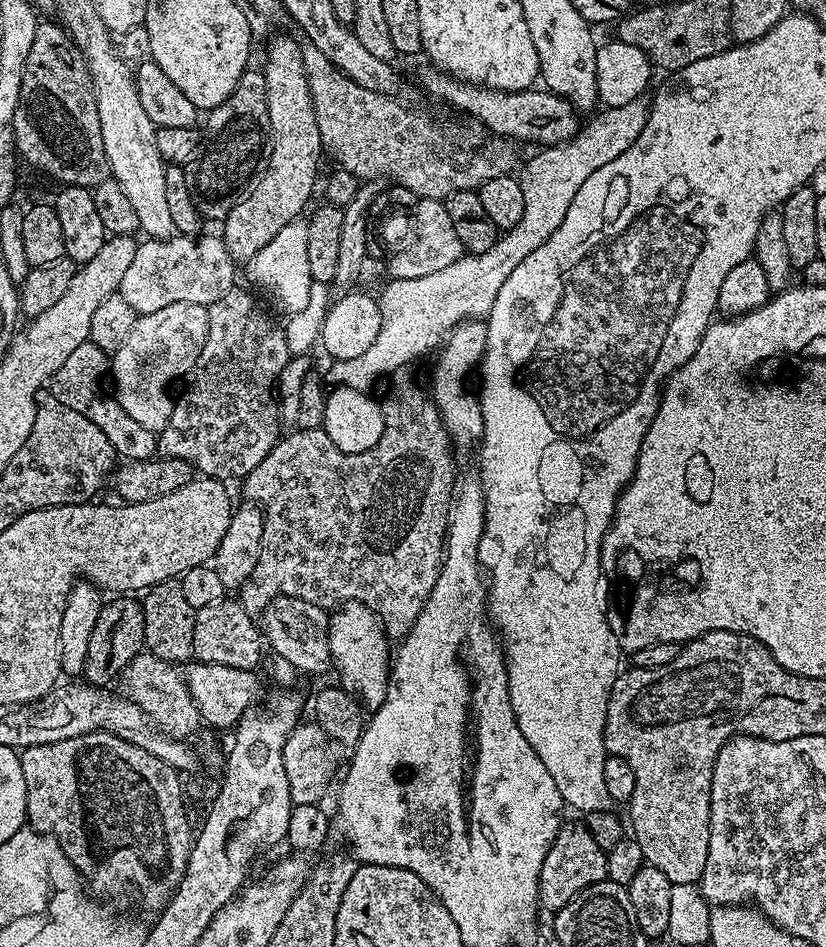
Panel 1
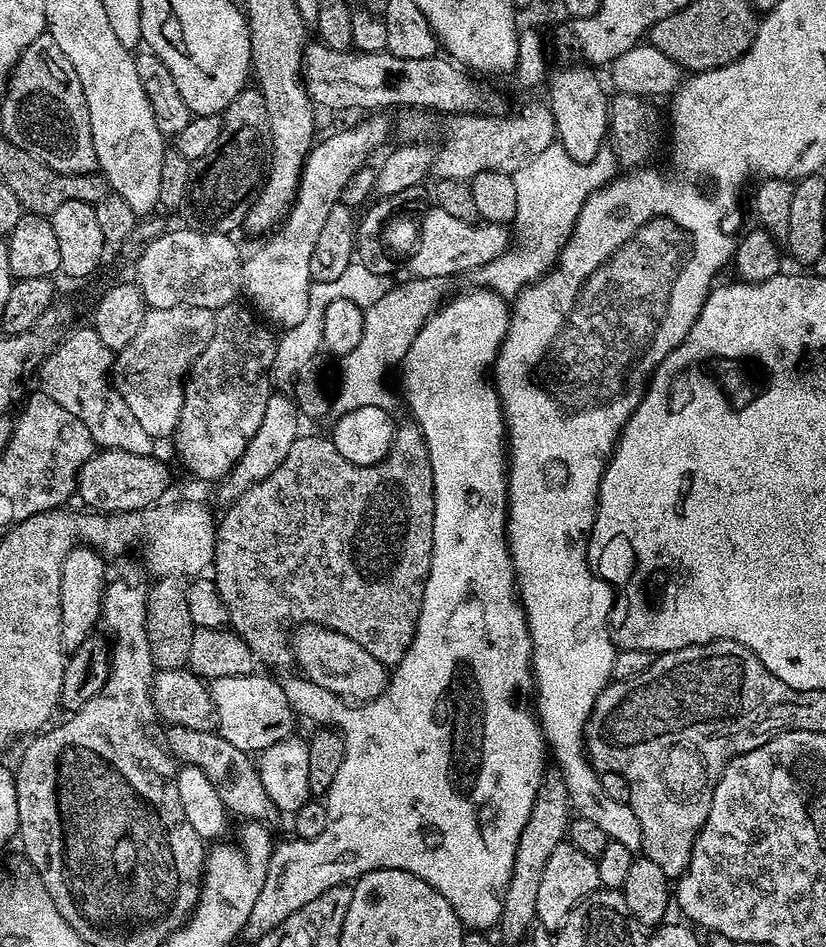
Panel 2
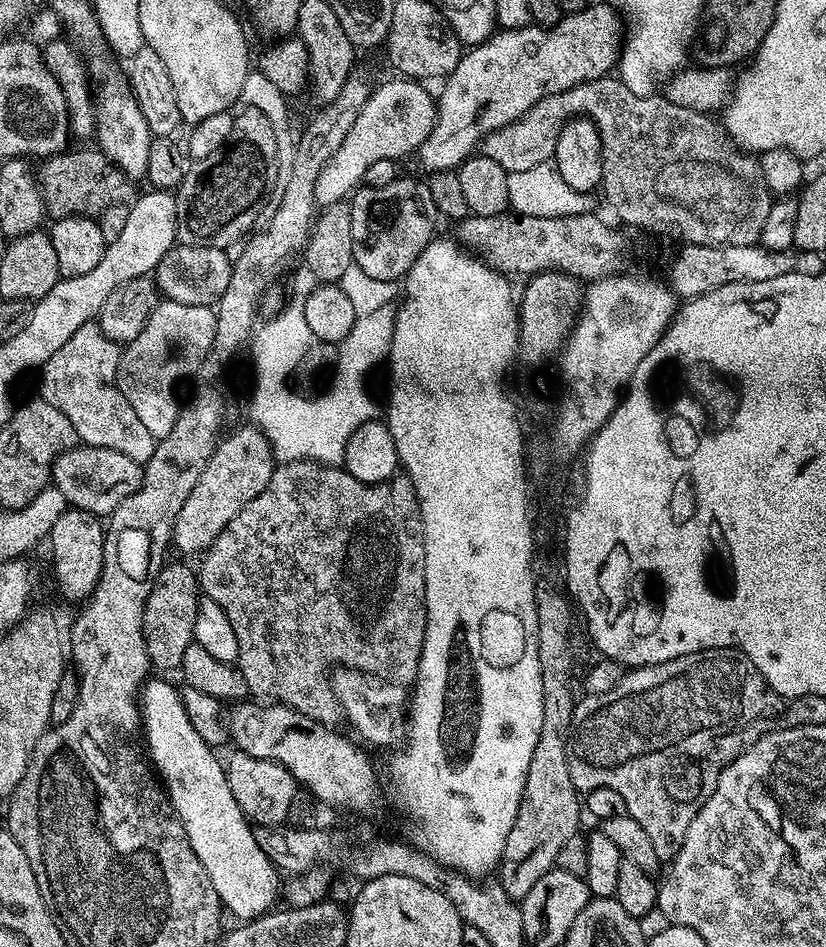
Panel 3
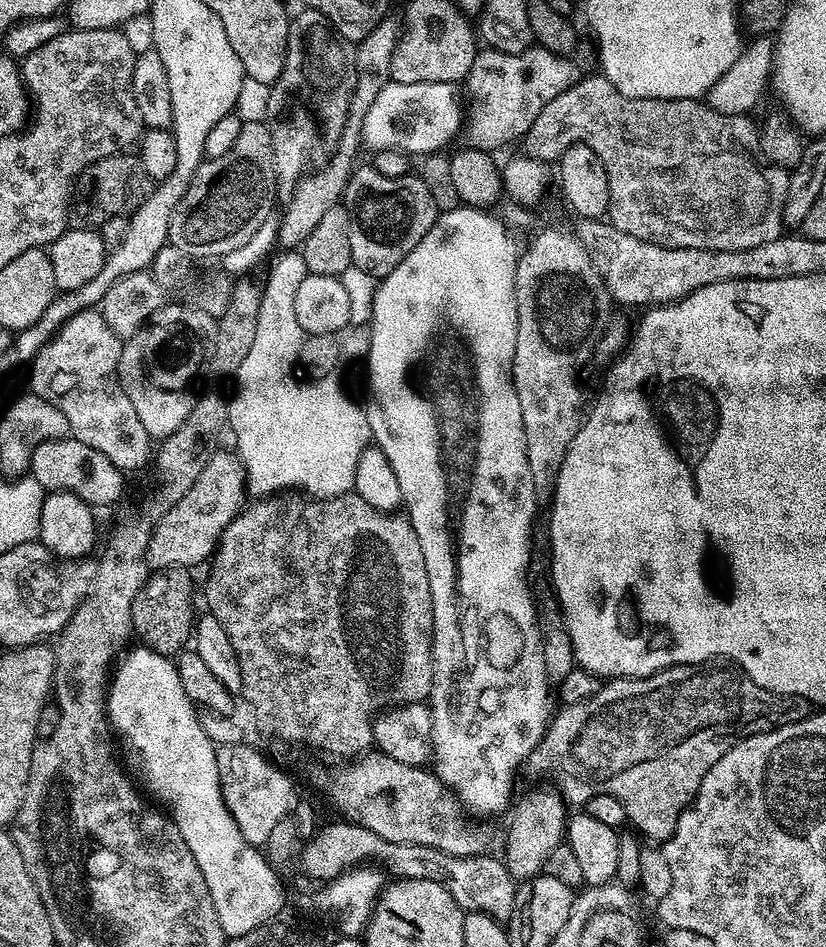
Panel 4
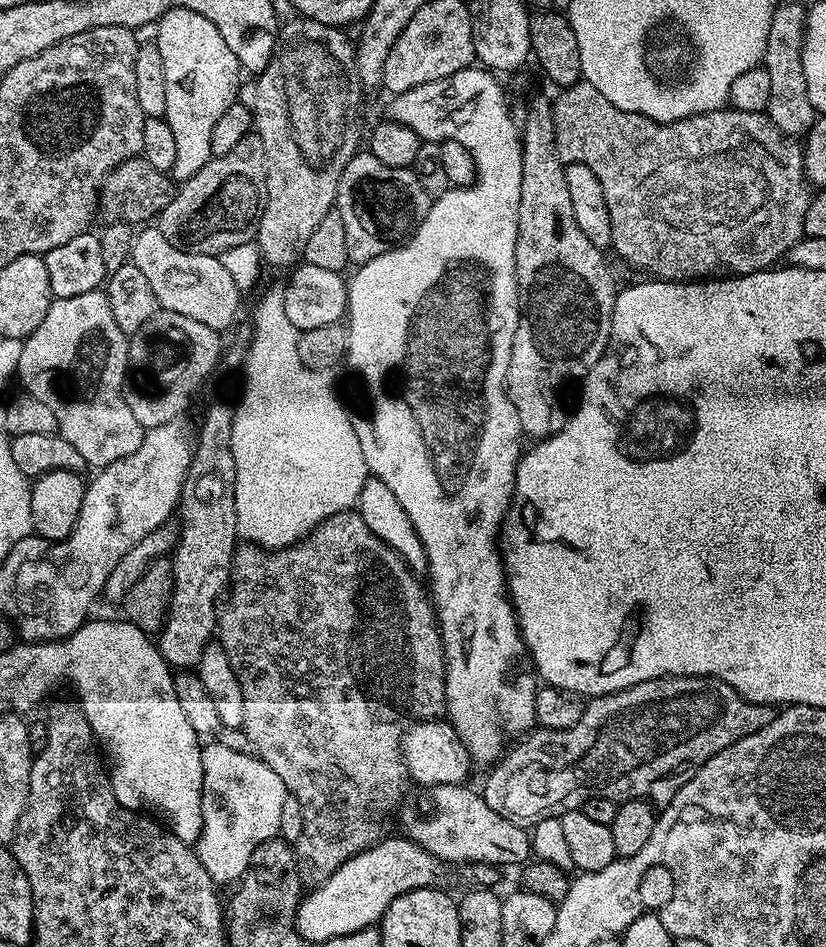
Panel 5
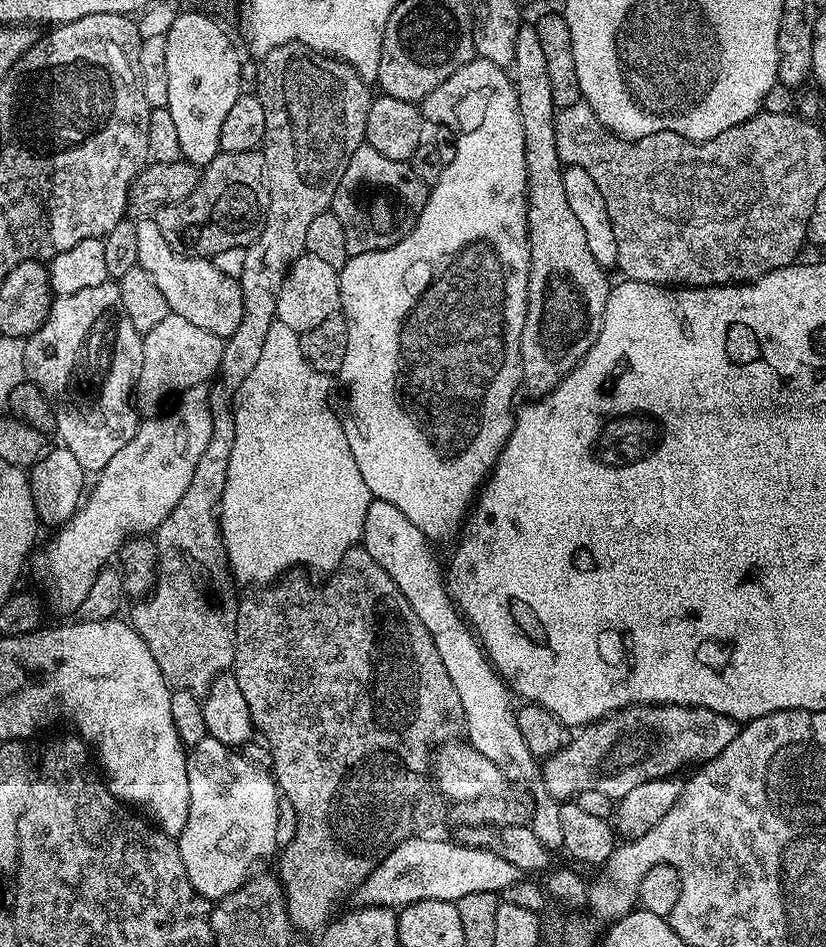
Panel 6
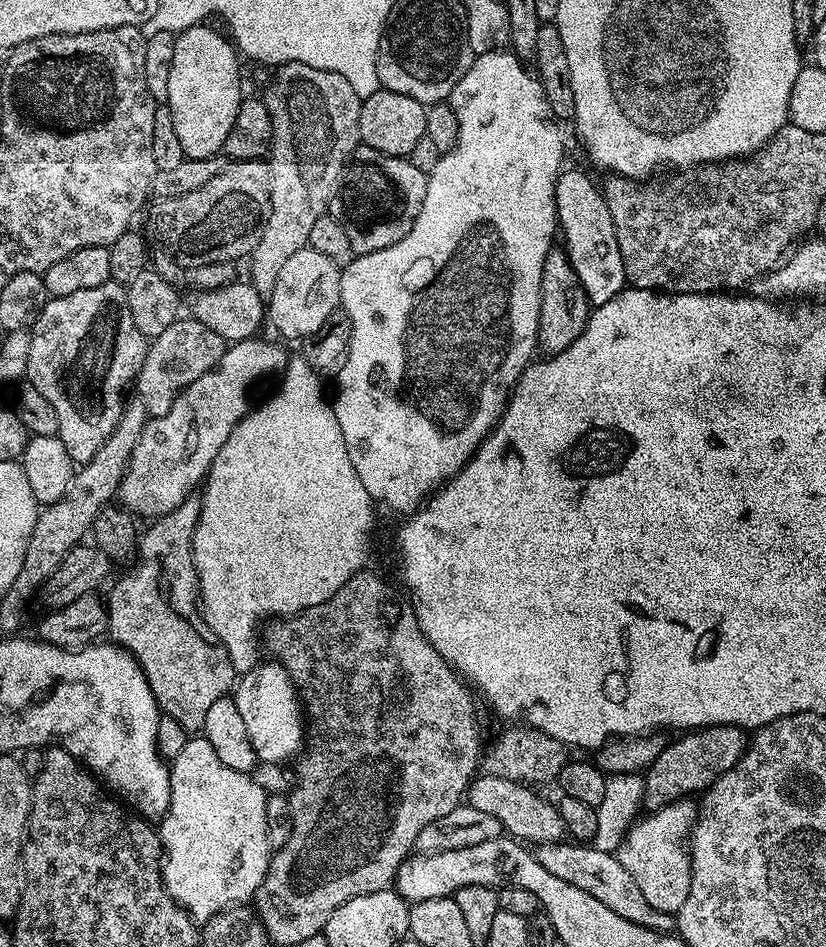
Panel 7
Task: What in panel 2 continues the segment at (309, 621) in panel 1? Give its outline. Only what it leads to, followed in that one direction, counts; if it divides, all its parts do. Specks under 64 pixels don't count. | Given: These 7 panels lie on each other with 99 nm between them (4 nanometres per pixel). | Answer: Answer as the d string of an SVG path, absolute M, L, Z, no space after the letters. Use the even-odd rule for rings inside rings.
M321 624L295 625L290 632L290 647L295 667L310 682L330 690L334 695L348 702L367 702L383 694L388 685L389 669L378 658L372 657L367 650L362 650L358 642L346 638Z

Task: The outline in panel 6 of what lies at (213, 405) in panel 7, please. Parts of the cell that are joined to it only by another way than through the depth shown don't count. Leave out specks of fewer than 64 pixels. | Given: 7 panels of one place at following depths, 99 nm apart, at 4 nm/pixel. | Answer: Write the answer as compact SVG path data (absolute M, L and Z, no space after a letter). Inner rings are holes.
M207 383L196 384L182 393L180 405L173 412L165 411L145 419L137 428L134 438L130 438L130 442L126 442L126 446L122 446L122 450L118 450L118 454L114 454L114 458L110 458L110 462L106 462L106 466L95 477L96 485L93 488L91 485L86 499L71 520L57 531L60 533L40 553L37 551L31 557L30 572L32 568L37 582L44 587L43 595L51 611L53 608L56 612L79 613L82 598L86 598L94 578L109 567L111 560L108 559L111 556L113 559L119 553L124 541L133 536L155 533L166 514L178 506L182 494L186 494L186 486L190 486L190 478L194 478L198 458L202 458L202 450L206 450L206 442L210 442L212 414L208 405L208 389Z

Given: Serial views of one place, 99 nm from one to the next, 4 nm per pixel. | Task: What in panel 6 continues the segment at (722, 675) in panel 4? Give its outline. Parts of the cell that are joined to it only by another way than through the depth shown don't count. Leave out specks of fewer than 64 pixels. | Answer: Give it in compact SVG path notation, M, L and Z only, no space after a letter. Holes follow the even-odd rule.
M634 704L579 729L565 748L547 757L542 764L546 788L559 802L571 801L586 790L599 790L615 802L641 782L676 776L679 768L687 764L696 766L715 760L740 730L737 721L714 710L677 704Z

